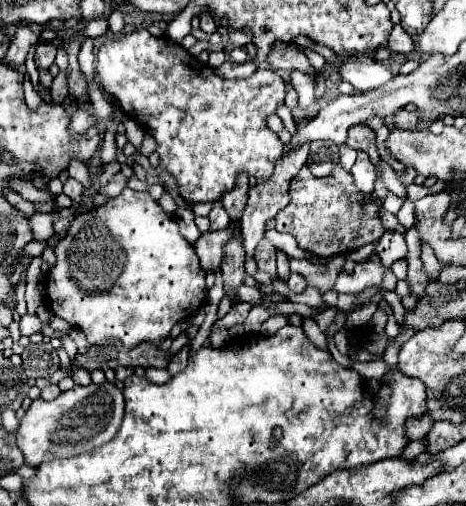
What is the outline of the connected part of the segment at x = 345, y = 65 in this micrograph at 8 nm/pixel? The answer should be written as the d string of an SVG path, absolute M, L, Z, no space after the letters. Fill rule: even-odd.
M356 56L350 60L344 58L340 62L340 74L344 80L348 80L354 88L362 92L376 90L394 78L388 66L382 62L376 62L372 56Z

